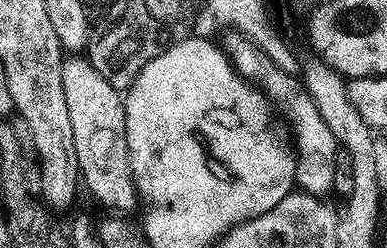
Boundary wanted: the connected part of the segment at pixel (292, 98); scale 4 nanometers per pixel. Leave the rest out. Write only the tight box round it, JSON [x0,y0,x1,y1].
[228,39,340,194]

